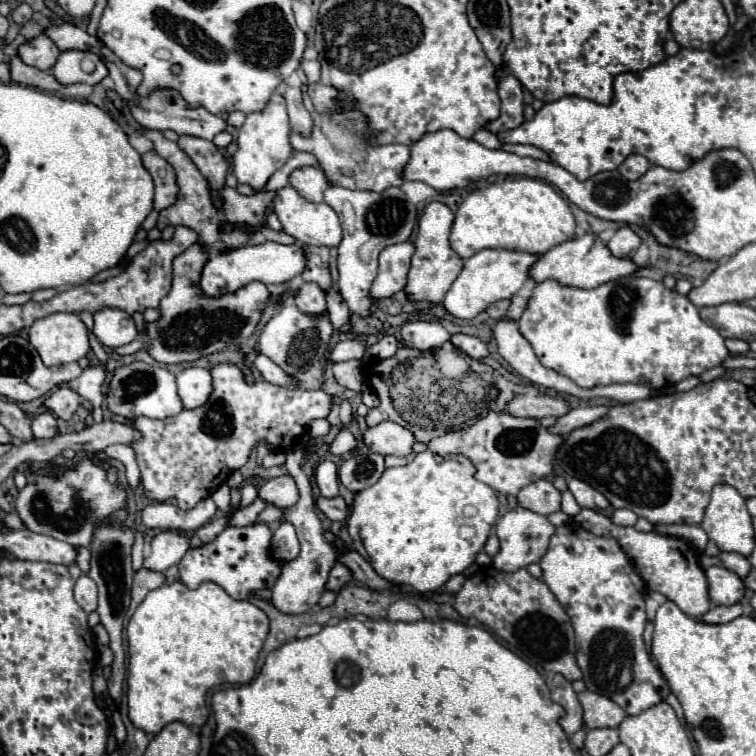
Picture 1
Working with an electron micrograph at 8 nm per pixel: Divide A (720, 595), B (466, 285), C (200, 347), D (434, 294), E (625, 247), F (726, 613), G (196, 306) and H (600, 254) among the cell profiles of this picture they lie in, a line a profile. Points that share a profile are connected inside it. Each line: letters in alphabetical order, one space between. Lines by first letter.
A
B
C G
D
E
F
H

